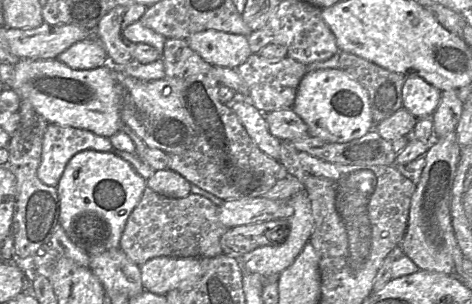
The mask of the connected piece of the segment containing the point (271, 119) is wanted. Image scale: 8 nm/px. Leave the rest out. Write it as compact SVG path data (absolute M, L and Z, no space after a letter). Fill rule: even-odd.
M292 109L272 111L264 116L269 132L281 142L310 136L308 126Z

